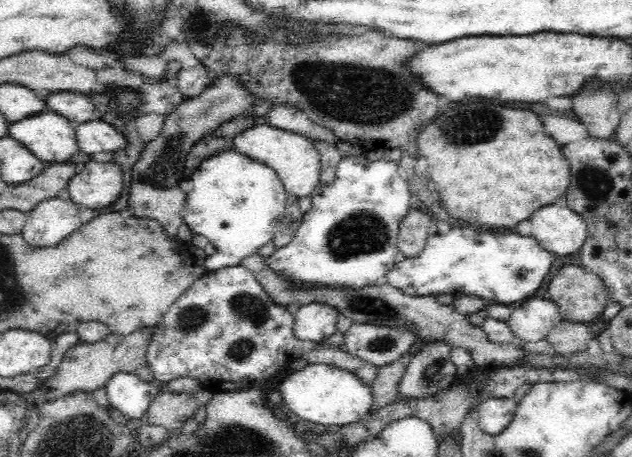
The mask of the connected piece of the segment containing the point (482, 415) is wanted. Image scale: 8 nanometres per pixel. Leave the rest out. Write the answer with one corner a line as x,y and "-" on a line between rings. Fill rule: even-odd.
487,398
477,408
479,428
487,435
500,435
513,420
517,407
512,398

